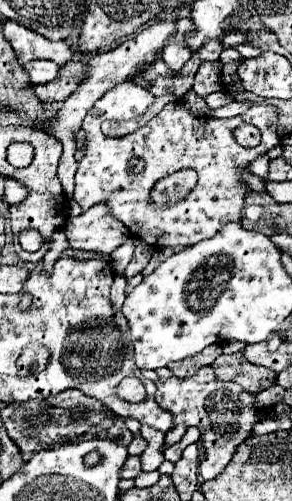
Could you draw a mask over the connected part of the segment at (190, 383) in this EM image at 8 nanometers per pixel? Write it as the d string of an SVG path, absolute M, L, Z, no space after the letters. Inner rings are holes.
M208 365L200 367L192 377L186 377L186 379L170 377L166 381L158 381L156 387L158 391L154 395L154 401L162 409L174 413L174 423L186 423L188 427L200 429L202 445L206 449L206 455L200 461L202 479L218 477L228 465L230 457L234 455L238 443L250 435L252 425L264 419L262 411L254 411L252 393L246 393L238 383L226 383L216 379L212 367Z

